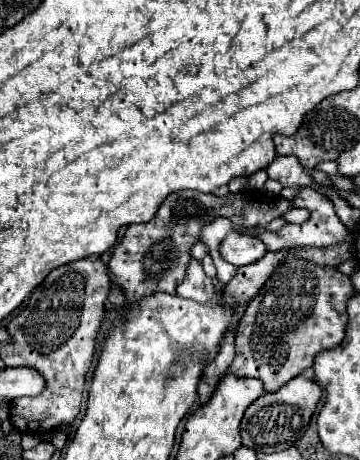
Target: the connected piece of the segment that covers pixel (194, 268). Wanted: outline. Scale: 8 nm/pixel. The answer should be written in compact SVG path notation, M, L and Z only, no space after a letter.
M190 259L188 263L188 269L186 269L186 277L184 281L178 285L176 293L180 297L186 297L186 299L194 299L194 301L210 301L214 299L214 283L212 279L204 273L202 269L202 261L198 259Z

